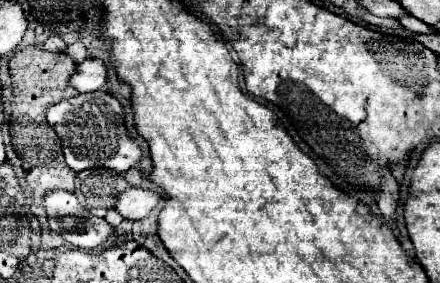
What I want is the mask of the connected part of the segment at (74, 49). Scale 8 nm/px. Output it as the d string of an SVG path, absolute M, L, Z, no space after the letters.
M76 42L76 44L70 44L70 46L66 48L66 54L72 56L72 60L76 60L76 64L80 64L82 60L86 60L88 50L86 50L86 46L84 46L82 42Z

